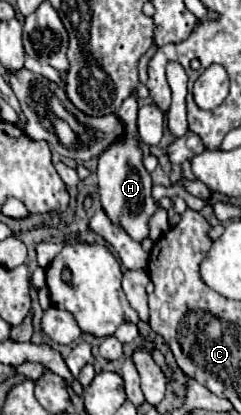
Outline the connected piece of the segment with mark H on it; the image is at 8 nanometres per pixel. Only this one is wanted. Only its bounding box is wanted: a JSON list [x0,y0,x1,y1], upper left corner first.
[97,93,159,243]

